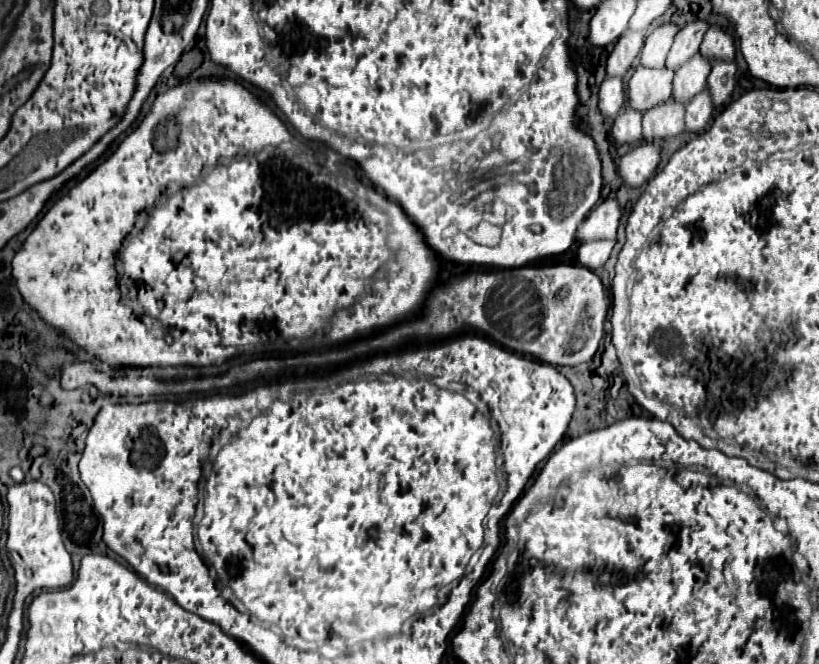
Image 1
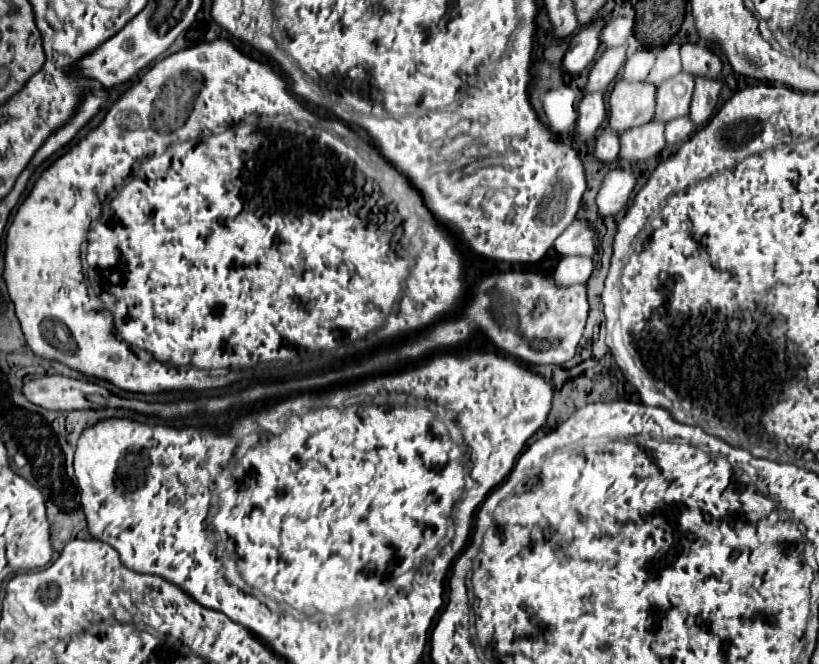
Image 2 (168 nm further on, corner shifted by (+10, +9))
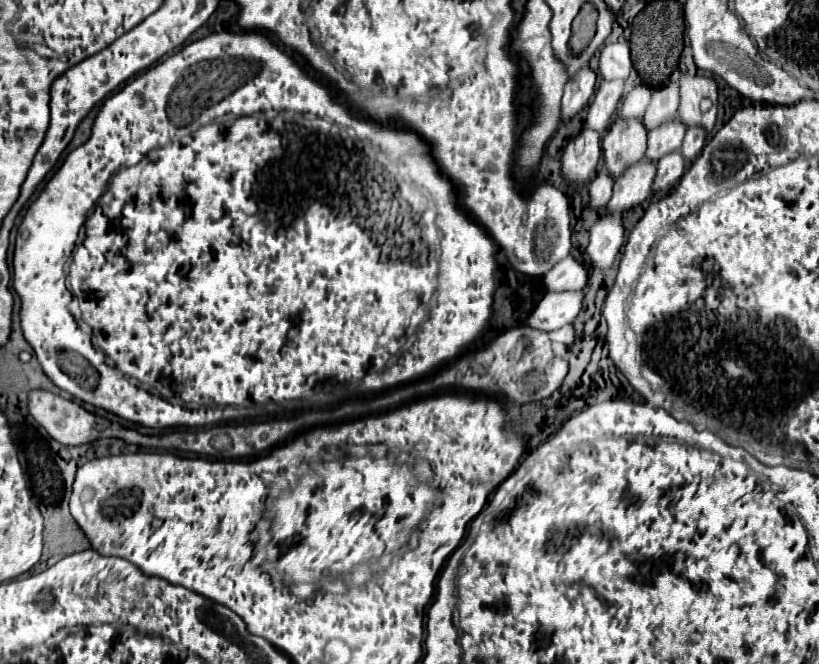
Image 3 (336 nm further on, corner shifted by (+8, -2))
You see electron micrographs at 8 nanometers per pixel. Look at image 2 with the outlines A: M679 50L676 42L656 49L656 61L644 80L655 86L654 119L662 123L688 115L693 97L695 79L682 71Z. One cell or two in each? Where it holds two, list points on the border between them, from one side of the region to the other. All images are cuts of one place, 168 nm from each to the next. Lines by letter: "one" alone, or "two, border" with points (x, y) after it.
A: two, border (682, 71), (668, 79), (655, 88)

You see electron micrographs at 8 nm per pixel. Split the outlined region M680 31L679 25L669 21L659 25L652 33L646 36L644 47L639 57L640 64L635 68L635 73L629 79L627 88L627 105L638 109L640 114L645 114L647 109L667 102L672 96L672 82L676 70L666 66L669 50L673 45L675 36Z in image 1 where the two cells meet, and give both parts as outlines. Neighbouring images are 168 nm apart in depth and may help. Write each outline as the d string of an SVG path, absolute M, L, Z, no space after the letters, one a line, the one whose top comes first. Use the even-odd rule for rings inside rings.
M669 21L659 25L647 35L644 47L640 52L640 64L648 68L662 68L662 65L666 65L669 50L671 50L675 36L679 31L679 25Z
M639 64L629 79L627 105L645 114L647 109L667 102L672 96L672 82L676 70L662 65L662 68L648 68Z

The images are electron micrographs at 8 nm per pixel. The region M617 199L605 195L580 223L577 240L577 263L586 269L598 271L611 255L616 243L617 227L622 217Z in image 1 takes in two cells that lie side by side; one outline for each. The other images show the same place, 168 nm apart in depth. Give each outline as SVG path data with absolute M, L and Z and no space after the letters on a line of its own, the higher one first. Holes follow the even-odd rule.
M605 195L580 223L575 237L577 243L596 240L616 240L617 227L622 217L622 207L617 199Z
M596 240L577 245L577 263L586 269L598 271L611 255L616 240Z

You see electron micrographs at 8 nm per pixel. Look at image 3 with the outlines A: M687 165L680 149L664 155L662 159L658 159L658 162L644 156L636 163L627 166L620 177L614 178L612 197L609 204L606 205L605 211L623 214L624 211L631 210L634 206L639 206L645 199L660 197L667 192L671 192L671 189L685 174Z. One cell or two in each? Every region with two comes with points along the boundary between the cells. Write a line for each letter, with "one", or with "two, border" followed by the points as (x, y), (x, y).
A: two, border (657, 162), (656, 175), (651, 185), (652, 196)

